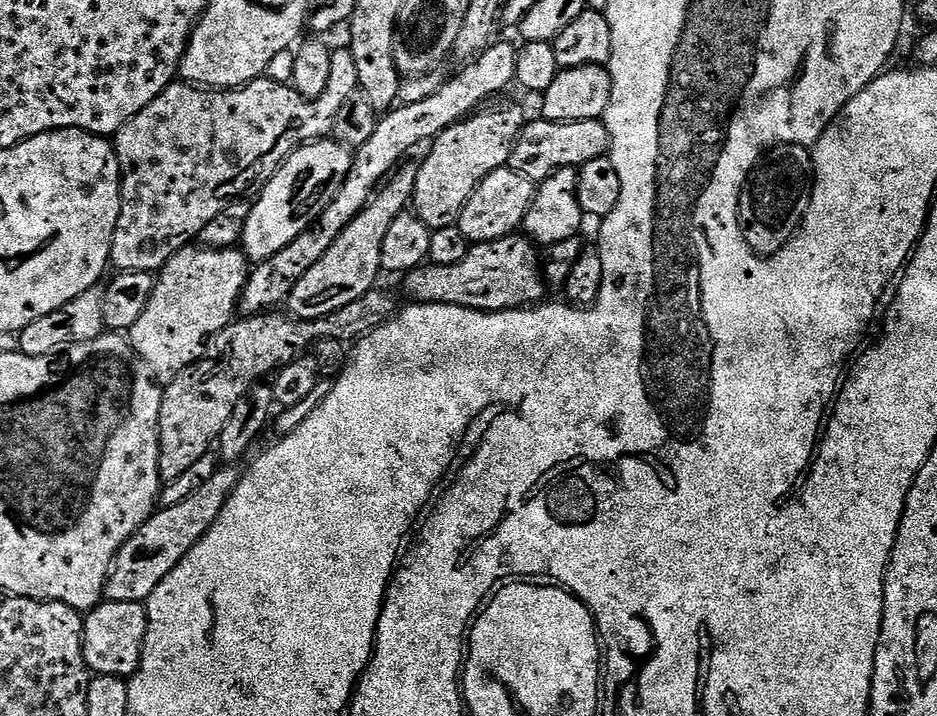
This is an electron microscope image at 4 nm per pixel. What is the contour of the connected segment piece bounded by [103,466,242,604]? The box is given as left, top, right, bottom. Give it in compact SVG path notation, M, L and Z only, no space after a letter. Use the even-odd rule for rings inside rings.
M220 466L202 486L186 498L186 502L178 502L178 506L161 507L145 524L129 538L112 563L112 571L108 574L108 582L104 586L103 599L114 602L138 602L144 604L158 590L158 582L190 554L190 550L214 526L214 522L222 514L226 502L233 490L240 484L241 469L236 466Z

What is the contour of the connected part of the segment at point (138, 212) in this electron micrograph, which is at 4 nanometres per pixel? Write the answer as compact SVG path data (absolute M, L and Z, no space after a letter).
M351 47L336 48L332 54L332 65L330 66L330 82L326 82L326 90L313 100L307 100L302 94L298 94L295 88L288 84L280 84L276 80L261 78L252 80L242 88L230 88L227 90L209 90L199 86L193 86L187 82L173 82L169 84L166 91L158 94L150 106L146 106L132 120L124 123L123 128L114 137L114 147L116 149L116 161L120 163L120 217L118 226L114 230L112 239L111 267L120 272L151 272L159 273L164 264L173 254L180 249L189 247L199 237L200 228L206 226L226 205L232 203L237 198L247 197L247 192L255 193L263 188L269 176L273 176L279 170L284 159L296 148L301 148L304 144L310 144L313 140L323 140L329 135L334 126L334 118L338 118L338 106L350 98L358 90L358 69L354 67L354 54Z

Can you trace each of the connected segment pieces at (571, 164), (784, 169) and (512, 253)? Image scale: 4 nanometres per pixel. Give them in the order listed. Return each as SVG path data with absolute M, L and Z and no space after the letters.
M529 119L512 149L511 167L527 180L539 182L563 168L579 169L580 165L608 152L608 131L603 119L582 122L554 122Z
M778 144L768 149L740 192L740 229L752 252L772 256L791 242L810 206L813 179L812 154L805 145Z
M513 234L490 242L472 244L462 262L454 266L421 266L403 277L404 288L413 296L416 304L445 304L462 306L479 312L509 312L511 308L535 306L545 299L546 281L542 271L542 260L537 245L527 235Z

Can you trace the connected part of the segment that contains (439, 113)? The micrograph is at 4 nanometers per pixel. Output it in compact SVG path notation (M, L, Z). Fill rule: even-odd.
M493 43L471 62L465 63L462 67L464 69L457 76L445 84L443 81L434 90L434 94L422 98L422 102L401 103L383 113L377 119L374 134L370 134L370 139L361 148L355 149L350 174L346 182L342 182L342 190L338 190L334 202L321 214L319 226L309 228L290 246L278 250L278 254L274 254L272 260L257 264L249 271L248 280L240 295L239 315L258 316L283 305L287 301L288 293L294 290L294 286L302 278L302 274L306 274L306 270L310 270L314 262L324 257L326 250L330 250L330 246L339 238L342 230L350 226L350 222L354 222L354 218L367 206L381 182L401 163L399 160L411 148L424 143L427 145L450 126L467 120L483 105L480 104L483 100L506 91L510 86L513 87L518 66L517 51L517 45Z

